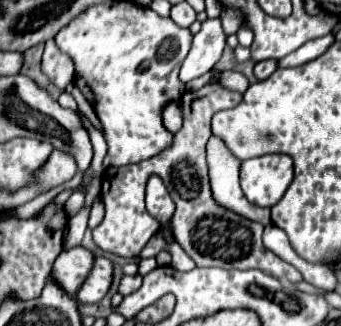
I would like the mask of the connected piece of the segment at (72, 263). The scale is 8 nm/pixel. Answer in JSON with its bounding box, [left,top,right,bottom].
[51,246,93,296]

